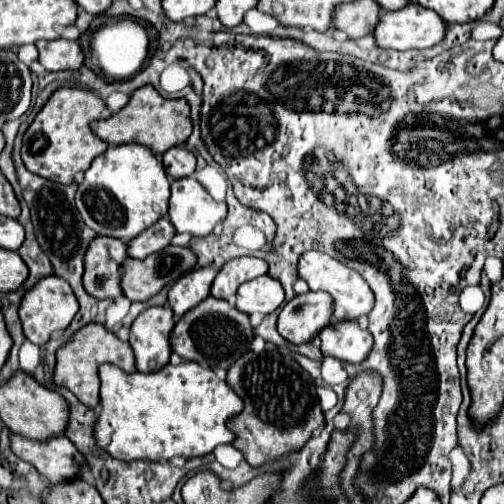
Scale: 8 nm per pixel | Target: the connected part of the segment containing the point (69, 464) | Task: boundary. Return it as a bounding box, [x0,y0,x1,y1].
[10,434,82,484]

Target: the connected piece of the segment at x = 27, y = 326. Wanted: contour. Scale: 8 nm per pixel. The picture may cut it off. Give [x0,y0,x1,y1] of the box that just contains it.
[18,274,78,346]

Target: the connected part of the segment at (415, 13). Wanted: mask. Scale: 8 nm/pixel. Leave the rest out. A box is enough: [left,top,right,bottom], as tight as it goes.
[374,2,446,50]

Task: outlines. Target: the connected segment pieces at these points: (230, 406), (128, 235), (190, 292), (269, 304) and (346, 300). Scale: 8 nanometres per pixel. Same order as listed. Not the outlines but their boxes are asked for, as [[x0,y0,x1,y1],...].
[[94,362,244,462],[76,144,170,240],[168,266,216,318],[236,276,284,314],[298,250,374,320]]

